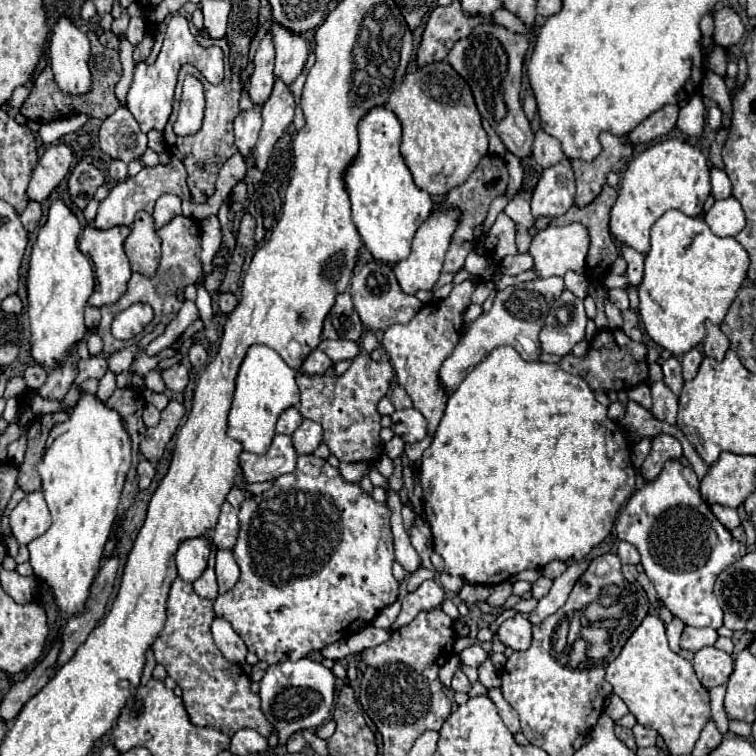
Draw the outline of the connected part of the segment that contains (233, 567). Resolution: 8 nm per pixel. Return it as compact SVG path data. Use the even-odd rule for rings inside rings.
M219 549L215 557L215 573L219 583L219 593L227 593L239 579L239 565L233 559L233 553L227 549Z

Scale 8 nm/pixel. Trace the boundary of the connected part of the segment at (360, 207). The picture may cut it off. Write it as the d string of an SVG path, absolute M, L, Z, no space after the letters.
M377 105L359 121L359 153L345 171L345 189L351 199L351 221L355 223L363 245L383 263L399 263L411 253L411 239L417 227L433 209L431 195L421 191L411 177L399 151L401 121L387 107Z

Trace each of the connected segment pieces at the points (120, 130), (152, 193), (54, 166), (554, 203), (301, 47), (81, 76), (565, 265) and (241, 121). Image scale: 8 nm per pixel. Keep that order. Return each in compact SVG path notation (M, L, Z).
M119 107L109 115L99 129L99 145L113 159L129 163L141 159L147 149L147 135L139 129L139 123L127 107Z
M171 157L171 161L167 165L143 167L135 177L129 177L129 179L117 183L109 191L107 199L99 205L99 211L97 211L97 217L95 217L95 227L97 229L111 229L115 225L131 225L133 219L135 219L135 213L139 213L139 211L153 213L151 209L153 209L157 197L161 197L163 193L175 193L181 199L189 199L191 193L189 193L185 179L187 179L185 167L177 157Z
M53 145L45 151L45 155L39 159L37 169L31 177L27 197L29 201L43 201L49 197L49 193L59 185L59 181L67 175L73 161L73 153L67 145Z
M565 157L557 165L551 165L543 171L531 197L531 213L535 219L563 215L573 205L573 197L575 177L571 161Z
M271 21L267 33L271 35L275 47L275 75L287 85L291 85L295 77L303 71L307 61L305 37L293 33L291 29L275 21Z
M65 17L53 27L49 43L49 61L55 75L55 83L67 95L85 95L91 91L89 61L91 45L83 31L73 27Z
M579 223L547 227L539 231L529 245L533 269L539 277L563 277L567 271L583 273L587 249L587 229L583 229Z
M253 105L251 111L241 111L235 119L235 145L239 153L247 159L257 143L261 129L261 105Z

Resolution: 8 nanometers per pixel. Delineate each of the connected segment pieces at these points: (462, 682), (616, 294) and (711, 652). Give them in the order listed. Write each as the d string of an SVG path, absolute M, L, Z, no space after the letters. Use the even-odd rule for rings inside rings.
M457 671L457 673L453 675L453 679L451 679L451 689L453 689L453 691L463 691L463 693L467 693L467 691L471 689L471 683L469 683L469 679L467 679L467 675L465 675L463 671Z
M611 289L609 297L611 297L611 301L615 301L615 305L619 305L621 311L629 309L629 299L627 299L627 291L625 289Z
M703 647L695 653L693 667L699 681L707 689L711 689L715 685L727 683L729 675L733 673L733 659L725 651L719 651L717 647Z

